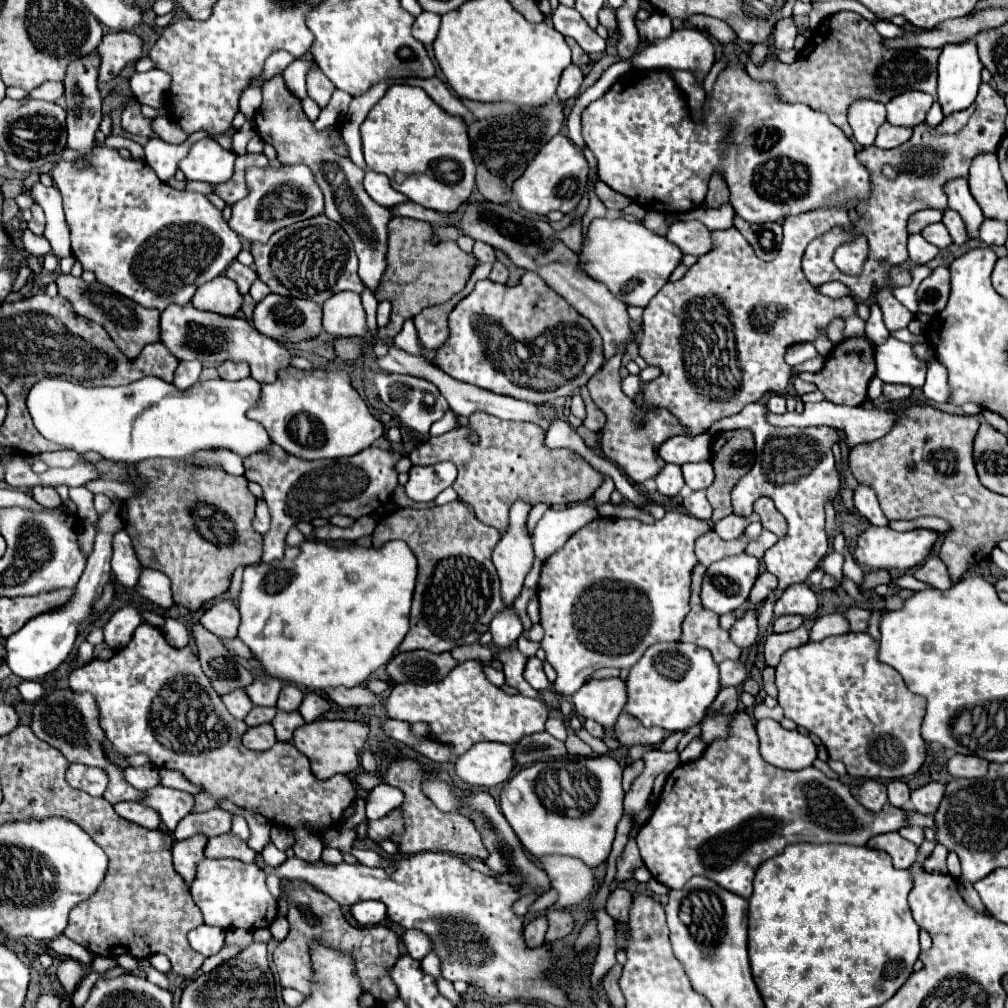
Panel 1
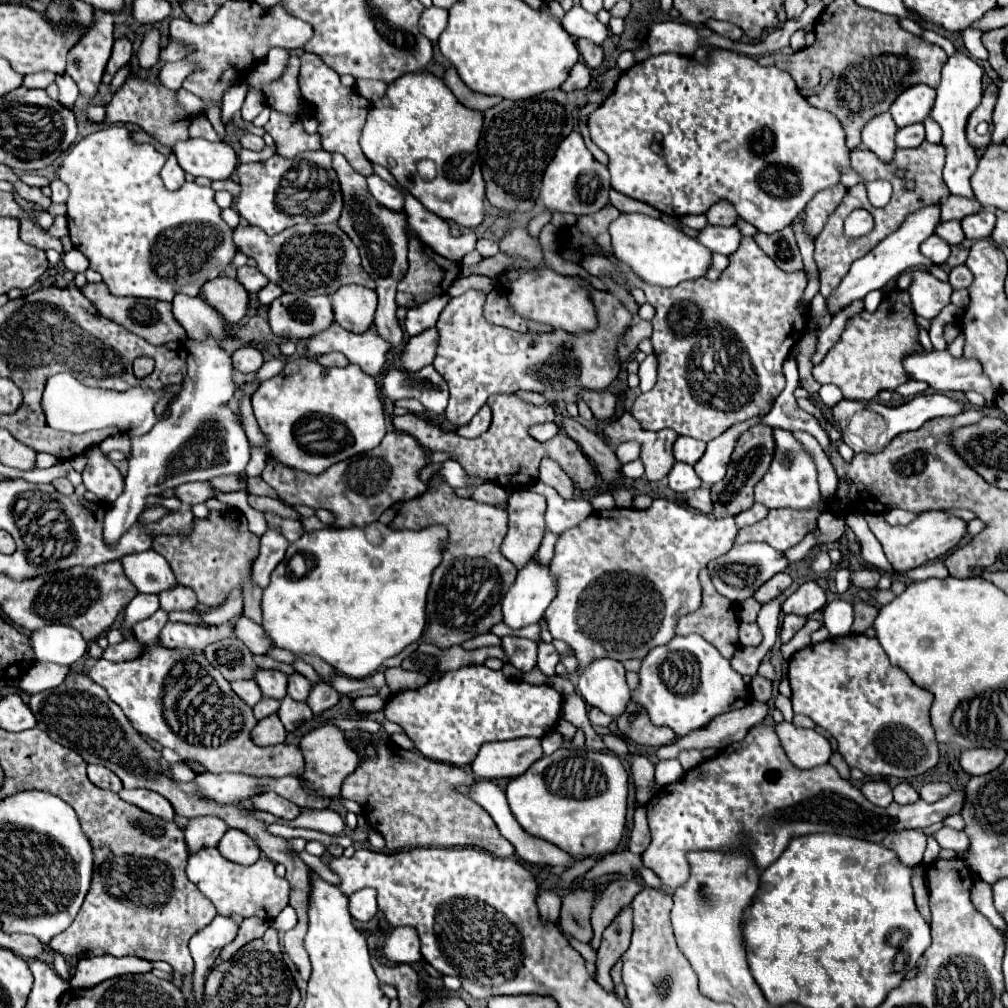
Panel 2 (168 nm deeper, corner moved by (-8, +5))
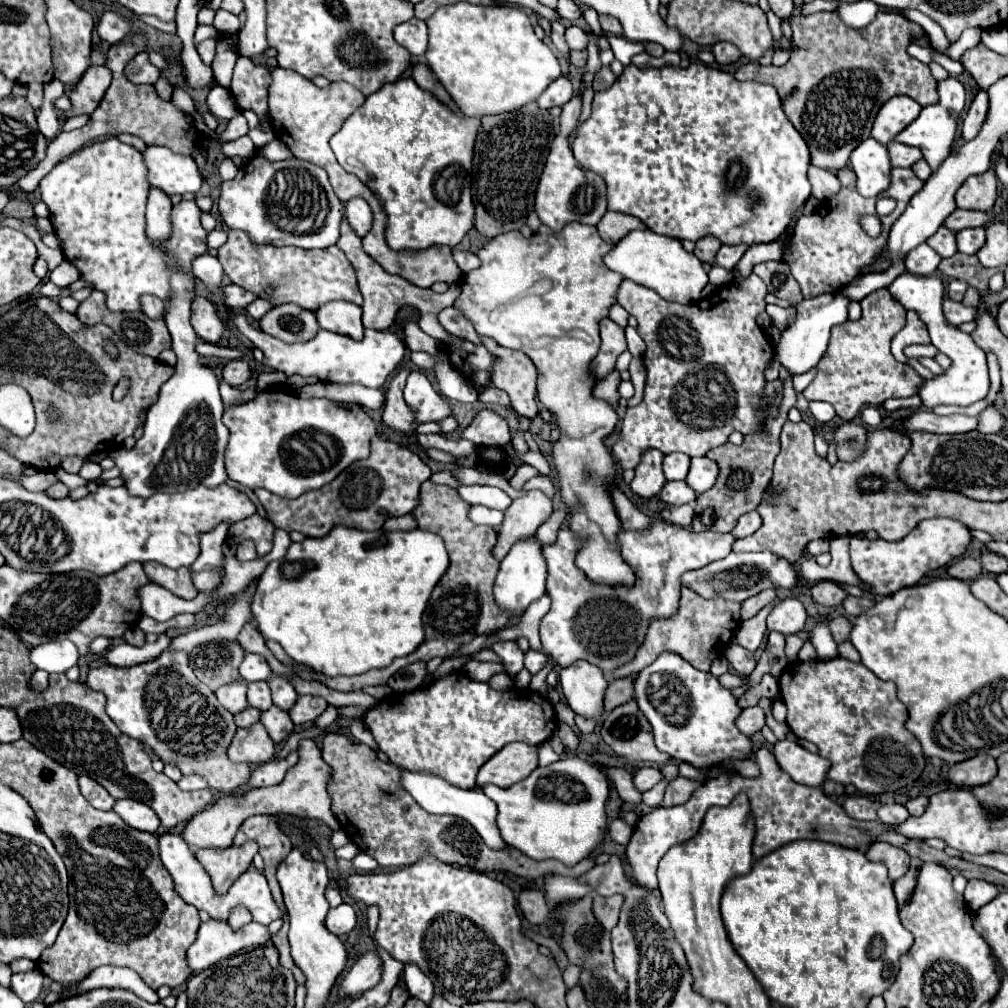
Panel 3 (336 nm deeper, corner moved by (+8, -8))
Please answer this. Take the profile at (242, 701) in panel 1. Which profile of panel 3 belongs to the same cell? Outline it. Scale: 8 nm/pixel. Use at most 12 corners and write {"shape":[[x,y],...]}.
{"shape":[[230,683],[214,693],[224,709],[240,713],[248,707],[246,683]]}

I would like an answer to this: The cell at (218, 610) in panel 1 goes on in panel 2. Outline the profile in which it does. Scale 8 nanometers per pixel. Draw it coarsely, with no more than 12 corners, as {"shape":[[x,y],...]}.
{"shape":[[242,616],[236,624],[240,638],[254,656],[274,648],[264,628]]}

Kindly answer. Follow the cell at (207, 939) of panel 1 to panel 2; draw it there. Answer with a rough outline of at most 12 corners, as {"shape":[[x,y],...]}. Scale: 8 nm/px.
{"shape":[[216,916],[192,936],[196,962],[194,996],[204,1000],[204,982],[220,950],[236,938],[238,924]]}

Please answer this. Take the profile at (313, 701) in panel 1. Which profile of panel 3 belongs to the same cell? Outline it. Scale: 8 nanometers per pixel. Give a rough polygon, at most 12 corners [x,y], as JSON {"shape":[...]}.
{"shape":[[302,695],[288,713],[296,725],[314,723],[328,703]]}

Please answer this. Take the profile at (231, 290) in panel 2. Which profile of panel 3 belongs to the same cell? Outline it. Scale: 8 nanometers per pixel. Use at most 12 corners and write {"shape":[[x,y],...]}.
{"shape":[[192,299],[192,327],[208,343],[218,343],[224,323],[212,301]]}

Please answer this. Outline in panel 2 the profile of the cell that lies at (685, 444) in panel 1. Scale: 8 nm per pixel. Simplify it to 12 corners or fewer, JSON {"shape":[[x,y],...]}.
{"shape":[[688,436],[674,444],[678,462],[696,464],[706,444]]}

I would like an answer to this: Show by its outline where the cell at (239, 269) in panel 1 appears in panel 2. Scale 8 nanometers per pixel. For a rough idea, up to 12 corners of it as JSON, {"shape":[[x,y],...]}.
{"shape":[[242,266],[240,282],[250,294],[268,284],[258,268]]}

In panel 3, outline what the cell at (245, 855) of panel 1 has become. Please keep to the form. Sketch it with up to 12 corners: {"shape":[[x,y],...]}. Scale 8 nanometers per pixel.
{"shape":[[256,843],[200,849],[196,859],[226,893],[250,867]]}

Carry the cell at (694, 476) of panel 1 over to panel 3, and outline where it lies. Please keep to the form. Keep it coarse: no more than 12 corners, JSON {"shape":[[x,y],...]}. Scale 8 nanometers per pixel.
{"shape":[[694,457],[686,483],[700,495],[714,485],[716,461]]}

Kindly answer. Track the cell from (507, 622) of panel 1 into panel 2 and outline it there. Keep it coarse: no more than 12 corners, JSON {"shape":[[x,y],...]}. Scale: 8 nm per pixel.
{"shape":[[538,556],[518,570],[504,596],[504,622],[538,622],[556,576]]}

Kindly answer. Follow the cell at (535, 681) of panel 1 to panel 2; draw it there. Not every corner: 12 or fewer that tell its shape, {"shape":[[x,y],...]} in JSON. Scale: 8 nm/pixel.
{"shape":[[548,642],[538,644],[538,668],[554,676],[560,662],[556,648]]}

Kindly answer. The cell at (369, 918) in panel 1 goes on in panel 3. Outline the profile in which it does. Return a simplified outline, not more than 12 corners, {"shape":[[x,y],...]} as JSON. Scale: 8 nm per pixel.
{"shape":[[352,905],[330,909],[326,927],[334,935],[356,927]]}

